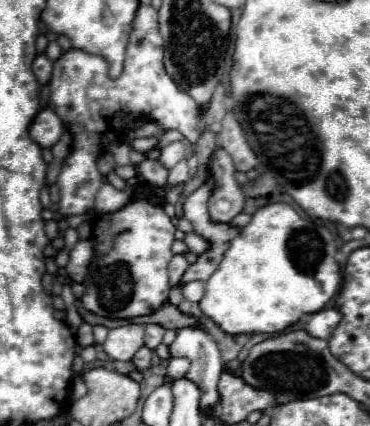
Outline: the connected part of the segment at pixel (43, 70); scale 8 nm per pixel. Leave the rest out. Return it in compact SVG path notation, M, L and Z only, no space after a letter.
M39 53L39 55L35 57L35 61L33 61L33 73L35 73L35 77L37 77L41 83L47 83L47 81L51 79L51 67L53 67L51 59L49 59L47 55L43 55L43 53Z

